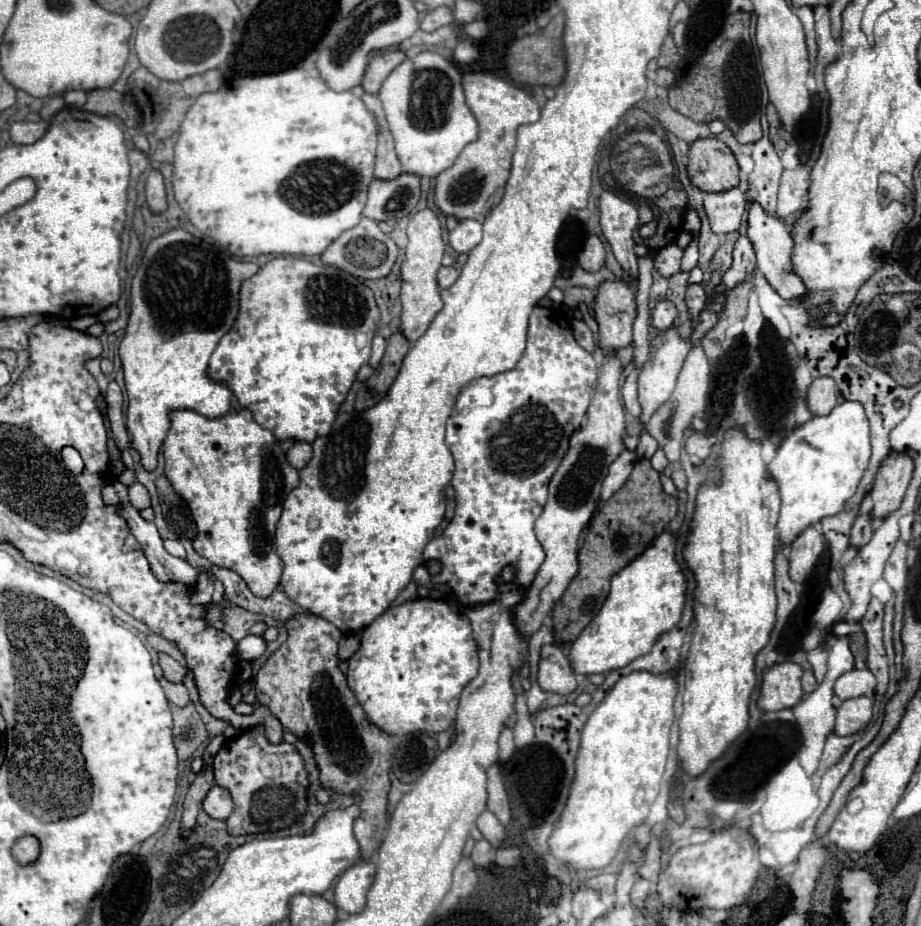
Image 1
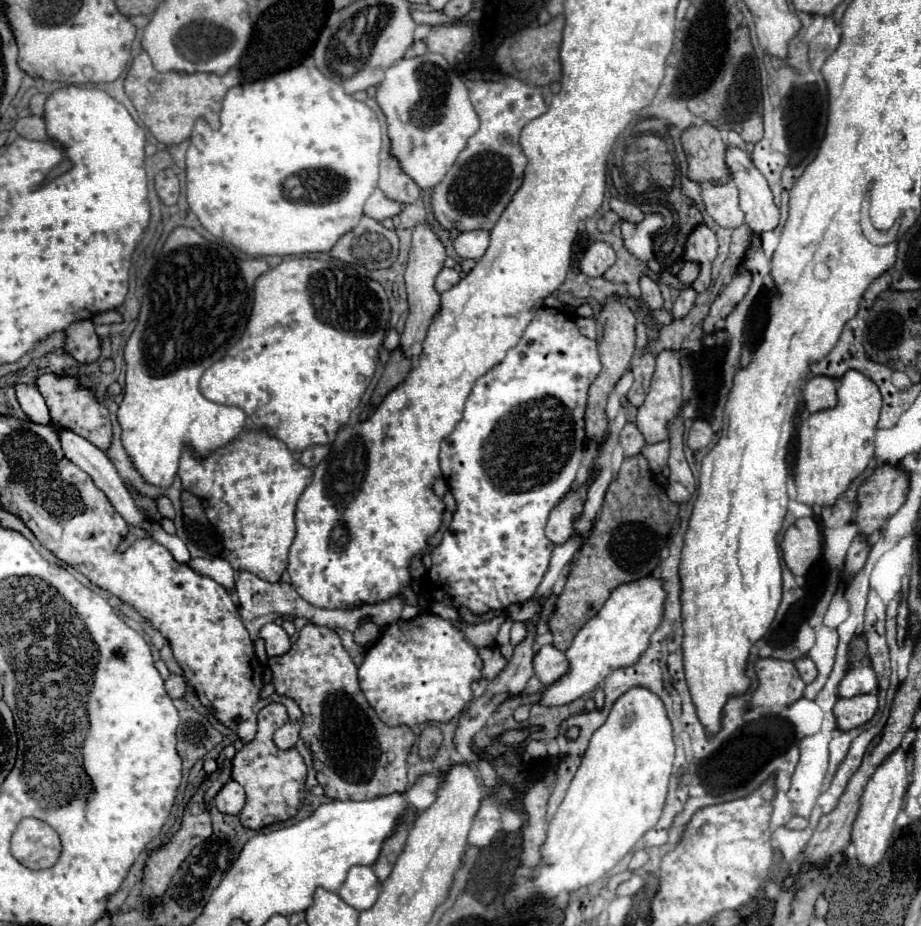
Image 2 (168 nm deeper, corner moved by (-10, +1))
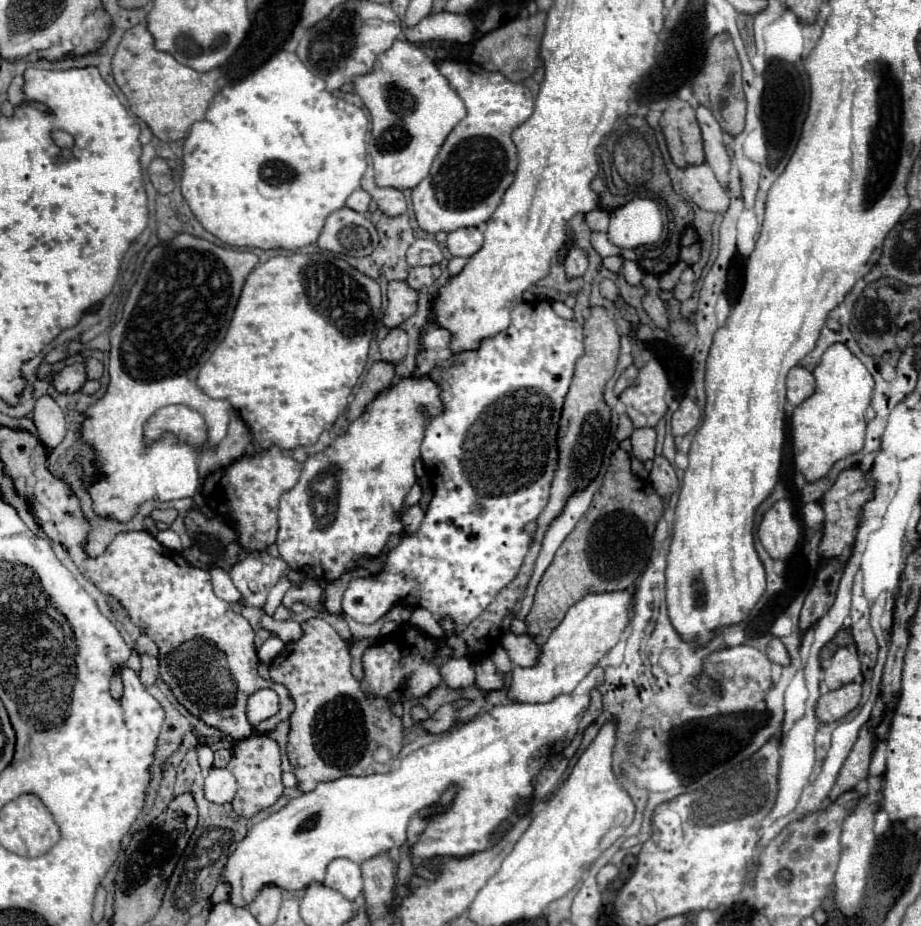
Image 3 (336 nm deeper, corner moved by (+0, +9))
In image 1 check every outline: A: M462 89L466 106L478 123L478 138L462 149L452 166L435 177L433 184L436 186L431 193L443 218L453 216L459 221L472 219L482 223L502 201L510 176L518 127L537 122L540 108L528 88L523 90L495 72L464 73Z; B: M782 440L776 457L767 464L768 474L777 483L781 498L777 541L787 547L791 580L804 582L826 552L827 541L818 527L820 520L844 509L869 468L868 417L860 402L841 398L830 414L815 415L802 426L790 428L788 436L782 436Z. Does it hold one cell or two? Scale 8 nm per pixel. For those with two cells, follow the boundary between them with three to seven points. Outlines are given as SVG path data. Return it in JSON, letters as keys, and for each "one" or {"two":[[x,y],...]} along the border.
{"A":"one","B":{"two":[[817,525],[808,525],[786,546]]}}

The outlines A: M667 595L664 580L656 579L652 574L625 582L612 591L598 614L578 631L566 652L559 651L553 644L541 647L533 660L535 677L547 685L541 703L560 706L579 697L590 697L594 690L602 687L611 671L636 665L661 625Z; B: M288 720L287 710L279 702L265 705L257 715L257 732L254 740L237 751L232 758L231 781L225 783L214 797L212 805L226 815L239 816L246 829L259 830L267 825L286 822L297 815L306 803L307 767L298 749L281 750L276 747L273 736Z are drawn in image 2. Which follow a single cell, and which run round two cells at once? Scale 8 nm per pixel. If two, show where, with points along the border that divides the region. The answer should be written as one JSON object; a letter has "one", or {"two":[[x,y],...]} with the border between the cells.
{"A":{"two":[[565,652],[569,665],[568,672],[547,686]]},"B":{"two":[[231,780],[235,780],[245,793],[245,801],[239,810],[239,815]]}}

